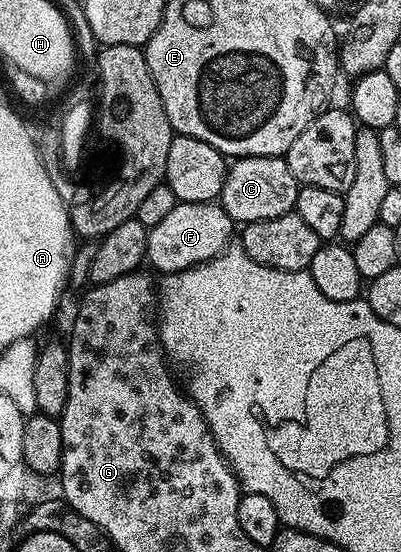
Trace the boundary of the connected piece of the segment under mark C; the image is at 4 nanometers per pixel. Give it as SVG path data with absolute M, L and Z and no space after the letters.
M243 155L229 164L220 202L235 224L268 221L272 217L288 215L294 211L299 186L285 158L277 155Z

